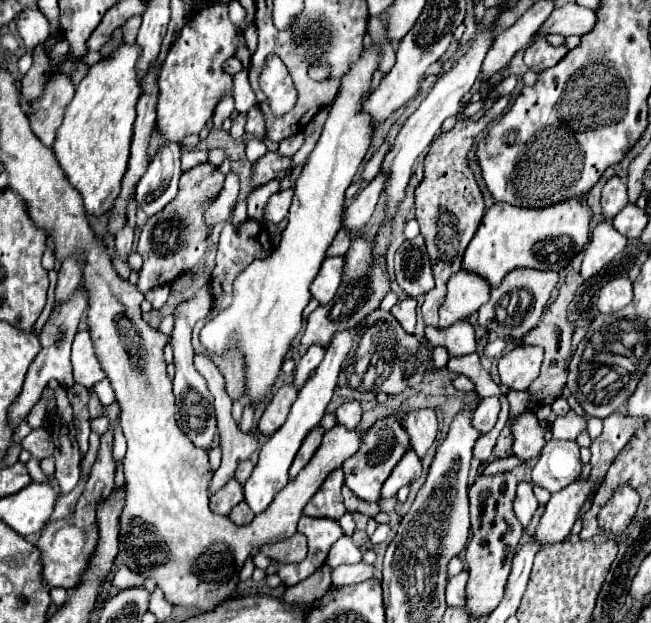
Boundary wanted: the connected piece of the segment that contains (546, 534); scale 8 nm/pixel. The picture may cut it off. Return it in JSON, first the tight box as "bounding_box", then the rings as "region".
{"bounding_box":[535,477,595,545],"region":[[[581,477],[575,483],[571,483],[569,487],[565,487],[563,491],[557,491],[551,495],[551,499],[547,501],[545,513],[537,525],[535,531],[535,539],[541,541],[541,545],[545,543],[557,543],[567,539],[567,535],[571,533],[571,527],[577,519],[579,509],[583,507],[585,501],[589,501],[595,493],[595,483],[591,483],[591,479]]]}

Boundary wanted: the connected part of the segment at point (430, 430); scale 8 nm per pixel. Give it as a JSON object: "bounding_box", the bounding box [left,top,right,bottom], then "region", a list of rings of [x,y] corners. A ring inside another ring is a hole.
{"bounding_box":[403,409,437,459],"region":[[[413,409],[403,417],[403,427],[411,437],[411,447],[423,459],[437,437],[437,415],[433,409]]]}

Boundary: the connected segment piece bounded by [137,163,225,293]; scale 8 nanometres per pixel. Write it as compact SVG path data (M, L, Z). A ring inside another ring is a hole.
M203 163L189 169L179 179L179 191L175 199L163 211L147 219L137 245L137 251L143 257L137 287L143 293L151 291L157 285L171 285L177 277L195 269L201 263L207 249L207 237L213 229L211 225L207 225L203 215L221 193L223 181L225 175L213 163Z

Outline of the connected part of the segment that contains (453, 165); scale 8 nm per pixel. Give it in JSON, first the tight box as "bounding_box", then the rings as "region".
{"bounding_box":[415,95,511,279],"region":[[[503,95],[487,109],[487,113],[479,121],[457,121],[451,131],[441,133],[429,147],[429,153],[425,157],[425,177],[415,191],[415,219],[419,223],[421,235],[425,237],[427,251],[435,251],[431,259],[435,279],[447,279],[447,273],[461,269],[463,253],[481,223],[481,217],[485,213],[483,195],[473,177],[473,171],[467,165],[467,155],[475,143],[475,137],[503,113],[509,101],[511,95]]]}

